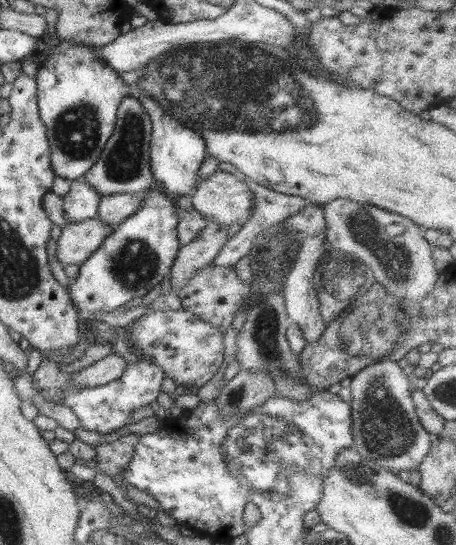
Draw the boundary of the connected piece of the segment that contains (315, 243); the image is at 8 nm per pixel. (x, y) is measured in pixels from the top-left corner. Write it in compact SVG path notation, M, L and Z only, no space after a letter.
M317 234L316 236L305 236L303 242L297 250L295 260L292 262L292 266L285 274L285 280L283 280L283 289L281 290L284 299L285 314L287 318L295 323L299 329L301 329L301 335L305 339L305 345L315 343L325 330L326 324L321 319L321 315L318 310L318 301L315 293L315 284L313 278L315 275L315 268L320 260L320 257L326 252L324 248L324 241L326 236L324 234Z

